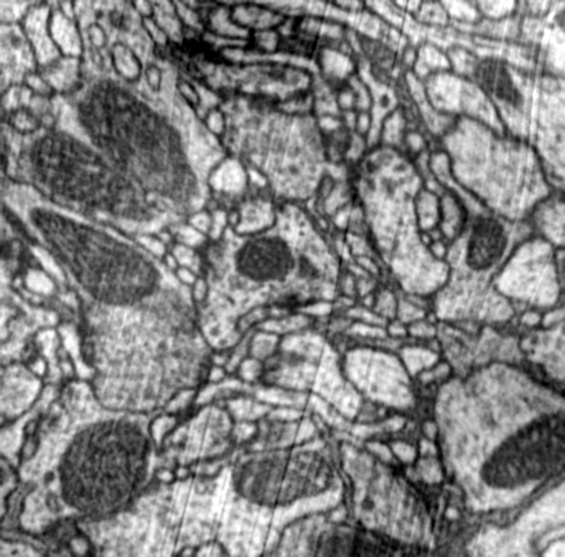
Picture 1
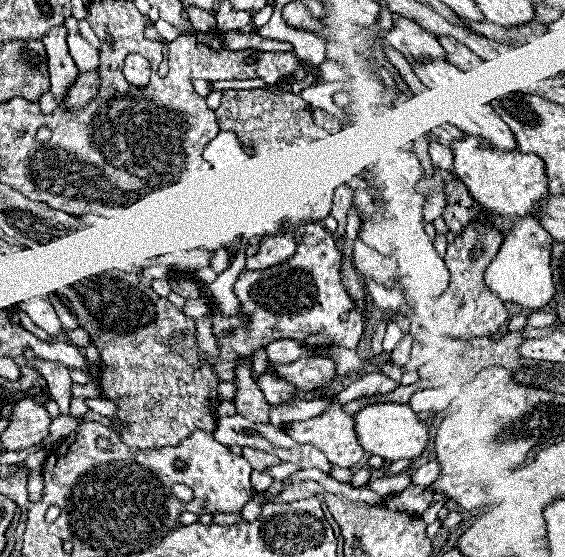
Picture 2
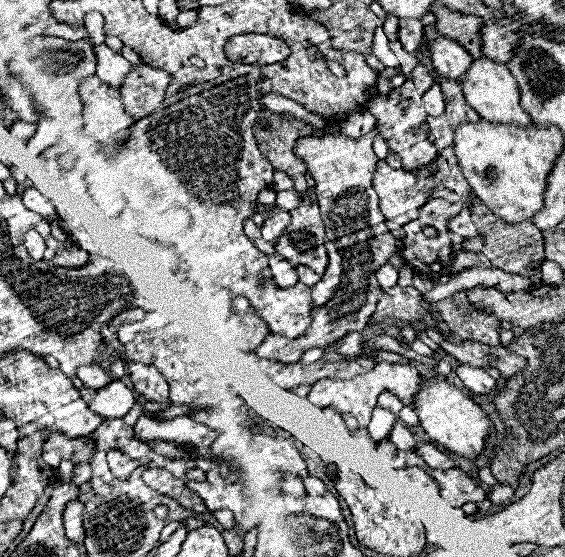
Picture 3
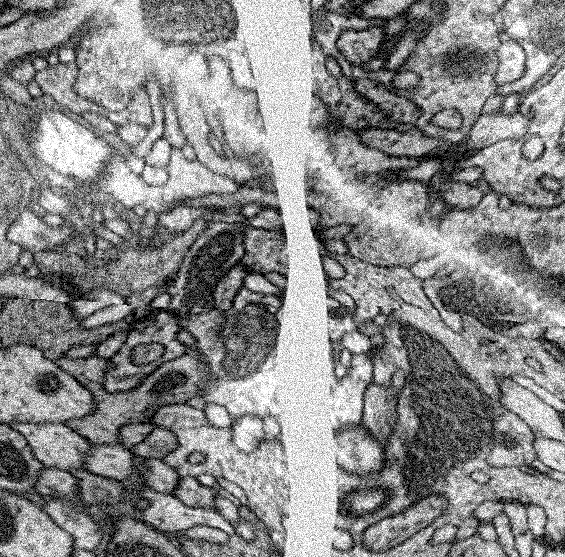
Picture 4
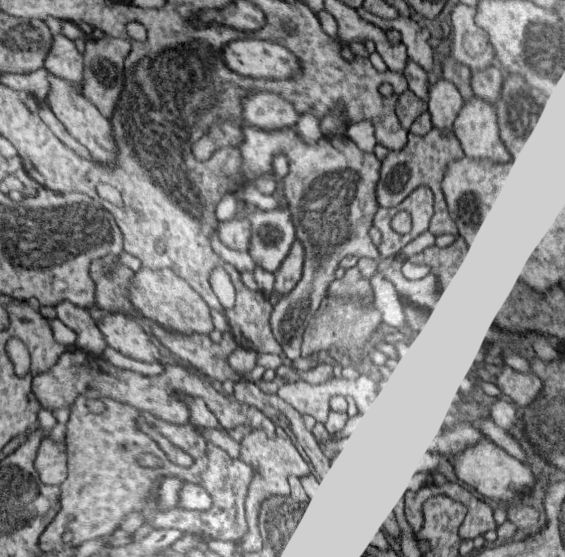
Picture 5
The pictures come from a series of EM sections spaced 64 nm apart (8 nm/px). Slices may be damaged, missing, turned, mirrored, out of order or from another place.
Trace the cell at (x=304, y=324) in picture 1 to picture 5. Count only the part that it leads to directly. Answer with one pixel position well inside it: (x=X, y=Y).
(x=289, y=274)

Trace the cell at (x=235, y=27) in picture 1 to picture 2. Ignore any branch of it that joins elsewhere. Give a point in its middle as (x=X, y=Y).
(x=226, y=19)

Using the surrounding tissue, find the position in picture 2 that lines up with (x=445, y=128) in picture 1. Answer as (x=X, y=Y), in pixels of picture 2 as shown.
(x=445, y=130)

